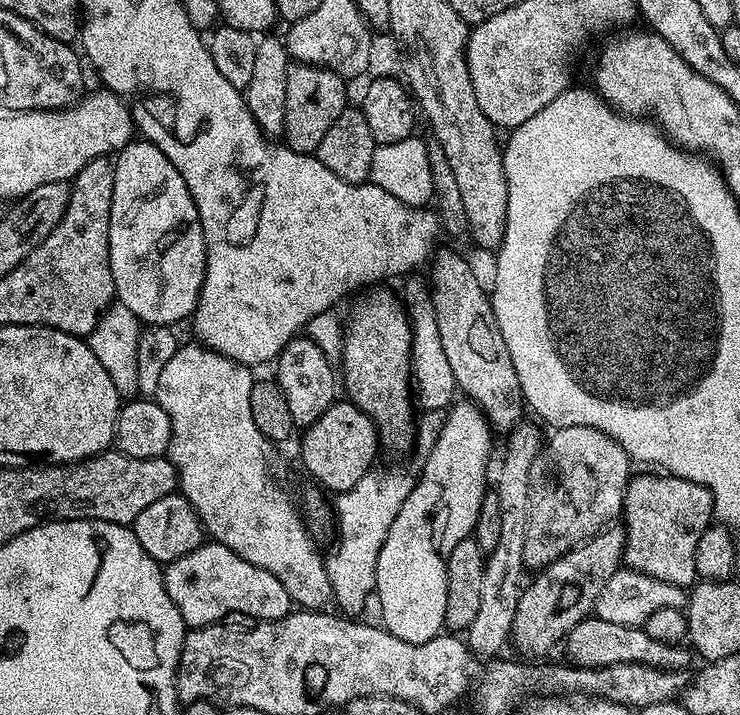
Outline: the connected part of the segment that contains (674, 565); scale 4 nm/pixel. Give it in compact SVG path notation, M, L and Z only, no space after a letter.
M636 474L629 479L622 513L623 563L631 571L641 572L650 578L658 578L658 582L666 582L670 586L687 589L698 580L694 562L694 550L698 550L698 538L702 538L702 534L714 520L712 495L710 490L706 490L706 486L702 486L698 482L690 482L667 474L656 475L660 476L639 476Z

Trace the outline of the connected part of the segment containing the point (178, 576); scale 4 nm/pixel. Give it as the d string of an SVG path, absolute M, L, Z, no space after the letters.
M205 542L200 547L171 560L163 569L166 594L178 606L189 629L207 628L210 624L227 621L227 616L237 612L240 616L253 616L253 621L281 620L293 611L294 605L286 586L266 570L238 558L234 550L215 542Z

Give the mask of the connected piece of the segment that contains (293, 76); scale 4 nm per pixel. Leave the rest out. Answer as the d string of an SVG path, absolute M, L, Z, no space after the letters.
M289 63L286 74L286 122L283 143L296 152L315 154L326 130L334 126L338 114L349 107L348 92L344 89L345 77L313 64Z

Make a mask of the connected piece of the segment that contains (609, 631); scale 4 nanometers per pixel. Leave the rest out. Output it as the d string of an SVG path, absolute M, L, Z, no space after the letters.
M589 618L574 626L574 630L570 630L566 637L567 644L567 659L582 668L605 668L626 662L640 662L642 666L654 666L658 670L681 672L691 669L694 661L693 649L687 643L658 642L658 638L650 638L650 634L646 634L643 627L635 623L622 626L618 622L606 622L599 618Z

